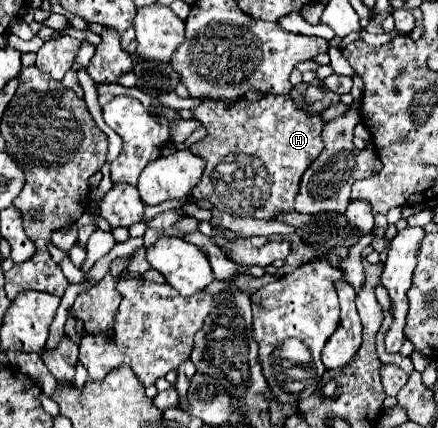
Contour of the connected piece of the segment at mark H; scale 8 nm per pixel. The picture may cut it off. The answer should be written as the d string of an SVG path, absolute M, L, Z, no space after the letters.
M265 95L259 101L223 101L203 99L201 105L191 109L193 119L207 129L207 137L193 143L191 151L207 161L199 185L191 191L195 199L207 199L213 207L233 217L273 219L279 213L293 211L295 193L299 189L299 177L311 165L311 161L323 151L321 115L307 115L295 107L287 95Z

